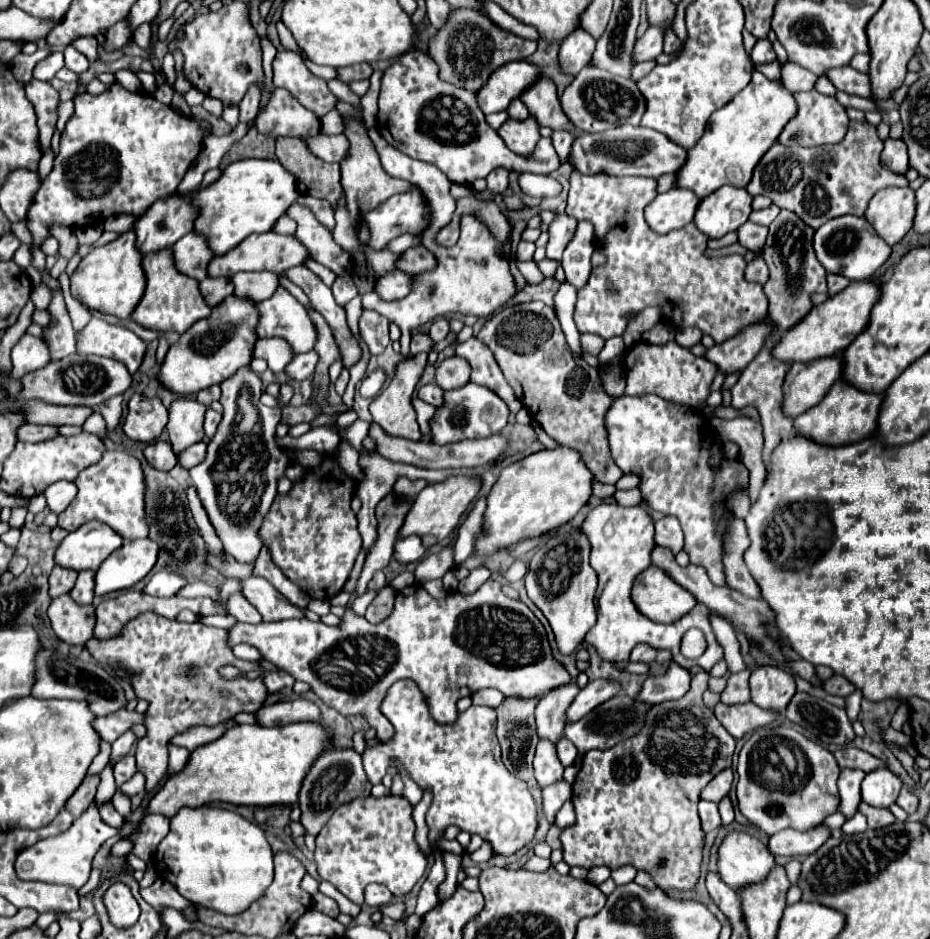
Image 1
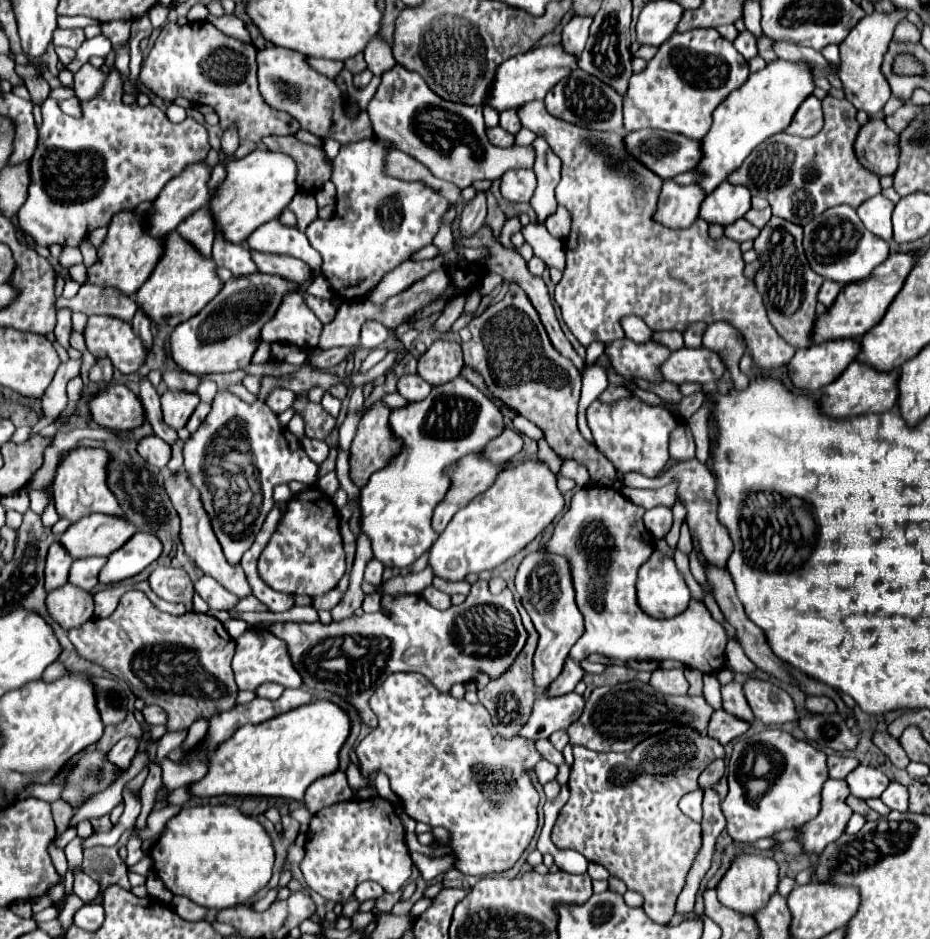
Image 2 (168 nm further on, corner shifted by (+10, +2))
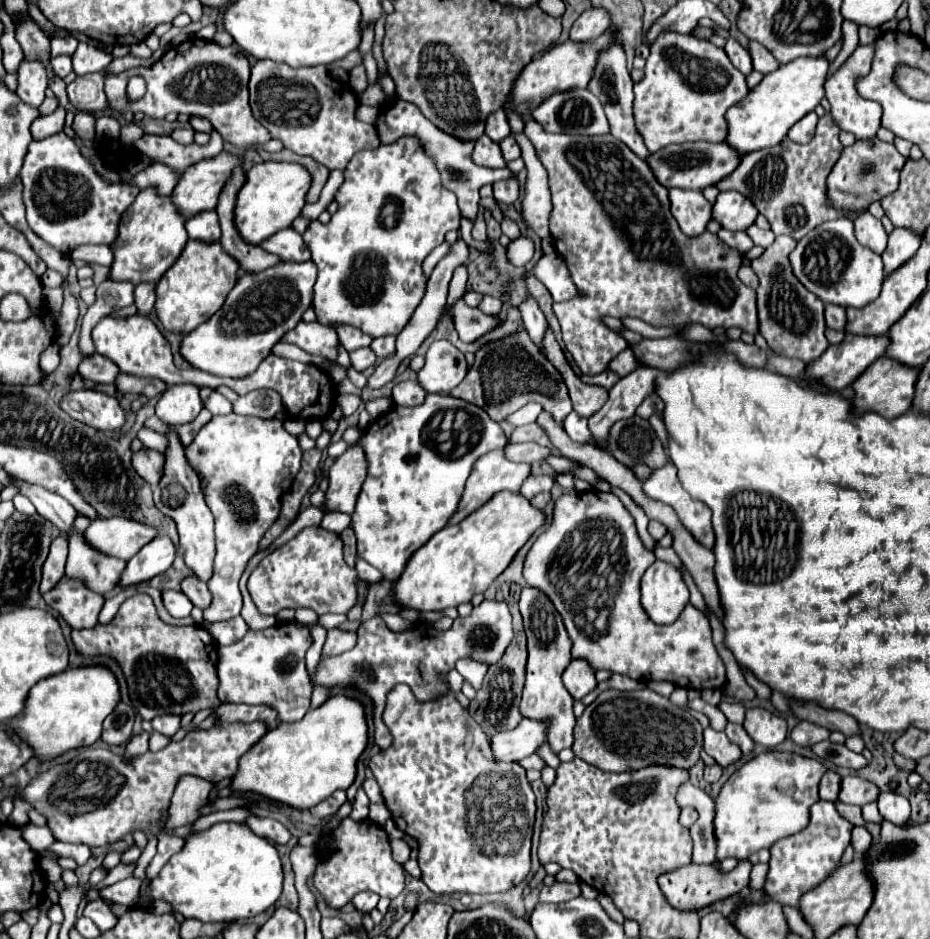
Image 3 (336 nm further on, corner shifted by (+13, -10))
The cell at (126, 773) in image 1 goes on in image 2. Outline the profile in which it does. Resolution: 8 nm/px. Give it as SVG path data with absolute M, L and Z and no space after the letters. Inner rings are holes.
M123 737L111 751L109 751L109 759L119 765L121 769L129 767L135 753L137 753L137 747L139 747L139 739L137 737Z

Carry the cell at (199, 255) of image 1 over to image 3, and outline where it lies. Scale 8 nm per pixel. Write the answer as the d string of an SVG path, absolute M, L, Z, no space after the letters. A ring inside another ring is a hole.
M204 211L196 217L186 221L188 237L202 243L216 243L220 239L220 227L218 227L218 215L216 211Z

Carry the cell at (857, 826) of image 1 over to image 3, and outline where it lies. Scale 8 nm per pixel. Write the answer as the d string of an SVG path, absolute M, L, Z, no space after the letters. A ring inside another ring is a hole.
M854 826L854 829L852 829L851 845L854 848L855 854L863 853L871 841L872 836L865 827Z

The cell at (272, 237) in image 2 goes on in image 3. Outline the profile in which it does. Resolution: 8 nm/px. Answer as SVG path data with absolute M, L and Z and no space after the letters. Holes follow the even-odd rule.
M284 229L280 233L274 233L270 239L262 241L260 247L268 253L278 255L282 261L294 261L294 263L302 263L310 259L310 249L302 243L302 237L292 229Z

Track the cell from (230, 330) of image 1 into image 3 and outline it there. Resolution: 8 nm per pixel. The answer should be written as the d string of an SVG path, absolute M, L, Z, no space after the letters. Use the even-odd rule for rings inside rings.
M312 261L304 263L278 263L278 267L272 267L270 271L262 271L258 275L242 275L234 289L228 293L224 305L198 329L190 331L180 345L180 355L196 369L206 371L210 375L218 377L232 377L242 379L248 377L252 371L258 369L260 361L270 355L270 349L278 343L278 339L294 327L302 319L302 313L312 305L314 295L314 283L316 283L316 267Z

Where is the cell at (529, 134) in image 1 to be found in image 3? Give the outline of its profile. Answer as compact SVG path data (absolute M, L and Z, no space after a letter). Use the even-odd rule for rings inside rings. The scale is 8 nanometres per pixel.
M482 135L482 137L476 141L472 159L474 159L474 163L484 165L484 167L506 167L506 161L504 161L504 157L502 157L502 151L500 151L498 143L494 143L494 141L492 141L490 137L486 137L486 135Z

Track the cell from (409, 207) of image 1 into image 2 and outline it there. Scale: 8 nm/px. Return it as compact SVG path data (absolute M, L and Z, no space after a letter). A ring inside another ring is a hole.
M381 139L357 141L357 143L349 143L349 147L343 145L337 159L333 161L333 177L331 177L331 181L337 187L335 215L329 219L317 217L305 229L309 243L313 245L313 249L321 253L323 277L331 285L333 293L337 293L341 299L361 299L369 295L379 285L383 275L387 275L403 261L409 261L413 253L417 253L419 249L423 249L433 241L433 237L441 227L443 215L451 209L451 201L447 201L433 187L421 181L401 181L389 177L385 173L385 157L389 149L393 149L393 143Z

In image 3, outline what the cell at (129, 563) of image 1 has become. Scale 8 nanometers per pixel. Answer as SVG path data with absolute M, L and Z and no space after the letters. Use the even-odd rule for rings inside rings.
M168 537L152 539L126 563L120 585L136 585L164 573L172 565L174 553L176 549Z

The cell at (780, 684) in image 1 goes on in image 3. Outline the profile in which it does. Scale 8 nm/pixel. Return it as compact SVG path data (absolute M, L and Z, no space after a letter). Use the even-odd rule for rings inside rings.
M762 707L746 709L744 729L754 739L754 743L768 749L782 743L788 733L786 721L778 715L772 715L768 709L762 709Z

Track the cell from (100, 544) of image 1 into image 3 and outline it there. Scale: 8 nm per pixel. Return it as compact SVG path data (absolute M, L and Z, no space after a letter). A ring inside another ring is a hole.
M122 517L94 519L84 531L84 539L90 547L124 561L134 557L140 547L152 541L156 535L158 531L154 531L152 527Z

